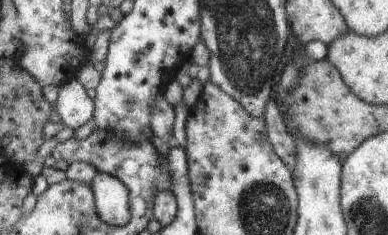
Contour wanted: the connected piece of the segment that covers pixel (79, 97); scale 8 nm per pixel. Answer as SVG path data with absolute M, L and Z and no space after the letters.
M72 79L67 85L60 88L55 106L61 117L61 124L74 131L81 128L94 116L94 100L89 98L77 79Z

